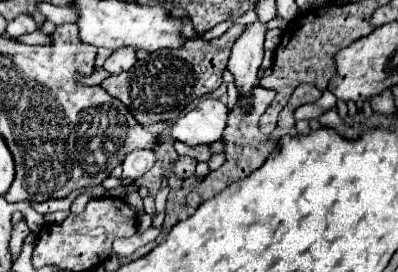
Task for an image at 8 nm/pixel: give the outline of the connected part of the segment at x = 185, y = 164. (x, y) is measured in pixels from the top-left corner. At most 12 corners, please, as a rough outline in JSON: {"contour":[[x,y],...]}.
{"contour":[[182,155],[170,171],[184,181],[194,175],[196,159]]}

